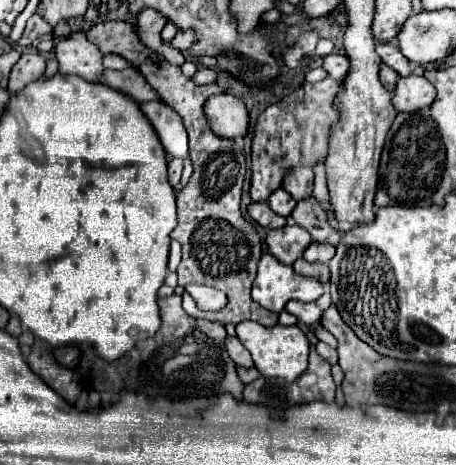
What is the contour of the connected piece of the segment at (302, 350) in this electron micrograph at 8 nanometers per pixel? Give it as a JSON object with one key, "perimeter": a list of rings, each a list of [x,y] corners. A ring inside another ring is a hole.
{"perimeter":[[[241,322],[237,326],[237,338],[251,352],[255,368],[267,378],[283,378],[287,382],[293,382],[307,370],[309,342],[307,336],[297,326],[275,324],[273,328],[265,328],[257,322]]]}

